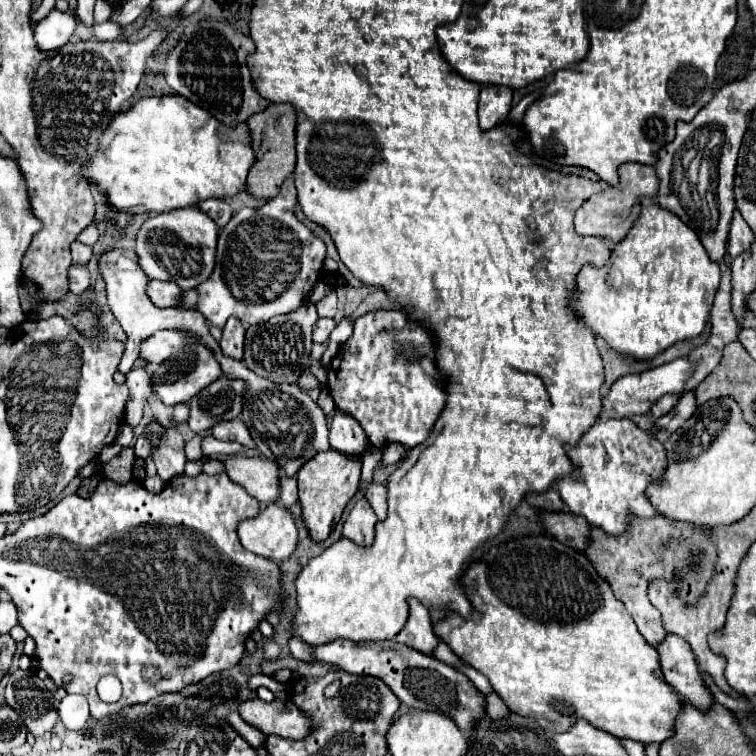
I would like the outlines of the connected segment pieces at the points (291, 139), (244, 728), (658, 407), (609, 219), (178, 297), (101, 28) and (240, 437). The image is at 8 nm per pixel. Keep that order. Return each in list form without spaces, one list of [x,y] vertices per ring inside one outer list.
[[[270,103],[268,109],[252,115],[246,123],[250,127],[252,147],[256,153],[256,163],[248,175],[248,193],[270,199],[278,195],[284,179],[290,177],[296,167],[296,109],[288,103]]]
[[[231,711],[226,721],[254,748],[264,745],[266,736],[257,728],[247,724],[237,711]]]
[[[666,395],[664,399],[660,399],[660,401],[656,401],[656,403],[652,405],[650,413],[652,413],[654,417],[662,417],[664,413],[668,413],[668,411],[676,405],[676,401],[678,401],[678,397],[676,397],[676,395]]]
[[[624,163],[620,167],[620,183],[616,187],[606,187],[602,195],[592,195],[576,213],[576,233],[586,237],[608,237],[614,245],[620,243],[634,221],[640,217],[640,197],[656,197],[658,189],[658,177],[656,169],[652,165],[640,165],[640,163]]]
[[[150,281],[148,297],[158,307],[178,307],[182,303],[182,289],[164,281]]]
[[[112,21],[94,25],[94,35],[96,35],[96,39],[100,39],[100,41],[114,41],[114,39],[120,37],[120,33],[122,33],[122,29],[120,29],[116,23],[112,23]]]
[[[240,419],[220,421],[210,429],[210,433],[212,433],[212,437],[216,437],[220,441],[238,441],[244,447],[254,447],[254,441],[248,433],[248,427]]]

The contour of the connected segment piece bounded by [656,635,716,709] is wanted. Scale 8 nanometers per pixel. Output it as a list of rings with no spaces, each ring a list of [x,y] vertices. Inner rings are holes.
[[[668,635],[666,641],[656,649],[660,653],[664,679],[672,685],[672,689],[678,691],[686,701],[692,701],[692,705],[696,705],[698,709],[708,709],[708,705],[712,705],[712,701],[716,699],[704,685],[704,679],[696,665],[696,657],[686,641],[676,635]]]

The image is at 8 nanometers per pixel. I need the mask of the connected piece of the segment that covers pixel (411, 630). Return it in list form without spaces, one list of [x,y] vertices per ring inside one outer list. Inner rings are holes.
[[[410,599],[408,603],[410,603],[410,617],[408,617],[408,623],[404,625],[404,629],[396,635],[396,641],[404,643],[412,649],[418,649],[420,653],[432,655],[440,641],[434,633],[430,613],[418,599]]]

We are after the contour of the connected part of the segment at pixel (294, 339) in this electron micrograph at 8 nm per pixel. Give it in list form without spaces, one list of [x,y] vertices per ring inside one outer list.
[[[306,301],[298,311],[280,315],[270,319],[262,325],[252,325],[246,329],[246,341],[244,341],[244,363],[248,369],[252,369],[256,375],[270,379],[272,383],[296,383],[298,377],[308,369],[310,365],[310,353],[312,353],[312,329],[318,321],[316,309],[312,301]]]

